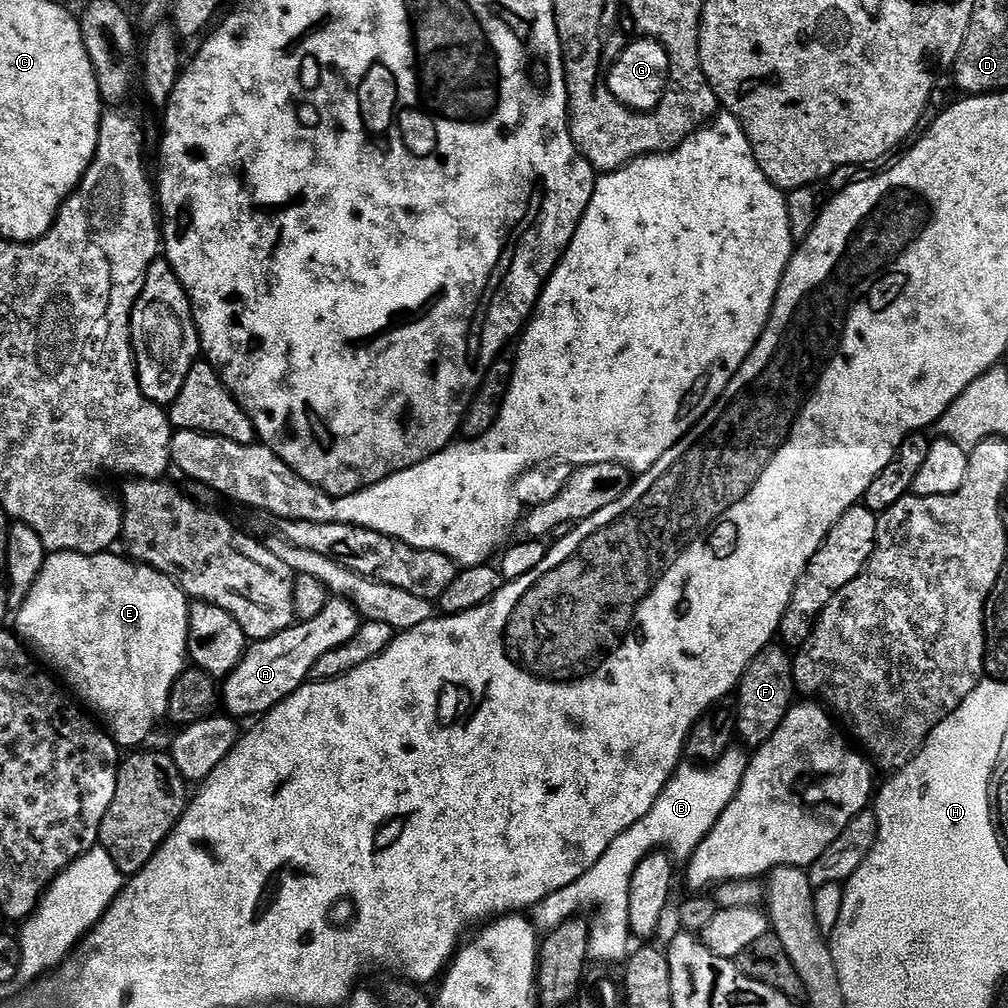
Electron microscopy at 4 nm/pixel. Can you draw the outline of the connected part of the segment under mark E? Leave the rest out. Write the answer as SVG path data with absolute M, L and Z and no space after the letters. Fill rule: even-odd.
M111 551L100 552L97 556L87 556L81 552L51 553L45 559L42 570L34 582L34 586L30 586L30 590L26 594L22 606L14 614L14 620L16 620L14 632L31 649L35 659L45 669L51 670L61 681L64 679L68 683L69 689L67 688L67 691L69 693L72 691L85 704L83 707L89 713L96 712L97 717L95 716L95 719L103 725L117 746L124 750L136 750L147 741L148 735L165 719L168 698L173 684L175 684L181 673L186 669L186 661L188 660L188 610L190 600L169 576L163 576L158 570L147 568L144 564L135 563L123 555L121 555L122 557L112 555Z

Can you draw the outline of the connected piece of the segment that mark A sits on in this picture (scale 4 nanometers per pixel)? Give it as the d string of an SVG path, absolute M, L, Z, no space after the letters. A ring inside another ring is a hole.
M330 598L322 606L322 614L318 618L310 618L293 623L284 632L274 634L268 640L255 641L245 651L240 664L230 673L222 684L222 702L229 708L233 717L256 716L269 712L276 704L281 704L290 694L294 694L312 675L314 662L326 654L326 650L334 650L359 630L362 617L353 608L349 600Z

